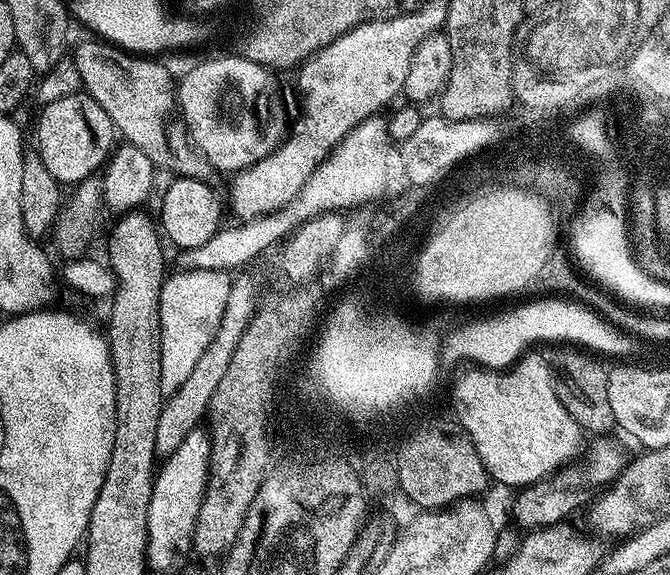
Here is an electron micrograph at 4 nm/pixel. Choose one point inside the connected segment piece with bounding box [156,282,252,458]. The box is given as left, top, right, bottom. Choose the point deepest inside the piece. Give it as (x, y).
(182, 412)

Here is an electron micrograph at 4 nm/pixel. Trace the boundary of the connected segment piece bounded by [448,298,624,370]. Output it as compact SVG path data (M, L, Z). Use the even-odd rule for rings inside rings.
M568 298L542 299L546 300L532 300L529 304L520 304L517 308L510 309L509 312L500 312L489 320L476 320L465 328L449 331L452 344L448 344L448 352L452 352L452 356L462 356L464 362L483 366L488 370L511 368L529 351L530 346L540 346L543 340L567 342L569 345L591 350L601 357L618 356L623 352L623 337L618 334L609 336L602 332L604 321L593 309Z

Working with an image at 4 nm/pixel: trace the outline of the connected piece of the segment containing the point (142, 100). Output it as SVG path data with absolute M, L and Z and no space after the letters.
M91 38L85 44L76 48L74 63L80 74L80 83L83 91L88 93L106 114L110 114L110 122L117 133L120 132L127 143L132 144L146 154L157 168L168 168L176 176L189 176L201 180L203 184L215 185L218 173L207 158L201 156L192 143L188 128L178 111L178 88L174 83L174 76L167 72L160 64L155 64L155 59L141 58L139 55L115 47L100 38Z

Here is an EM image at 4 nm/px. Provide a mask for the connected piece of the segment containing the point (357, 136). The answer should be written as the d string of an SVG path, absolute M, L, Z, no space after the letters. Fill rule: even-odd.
M377 114L363 120L315 168L295 200L269 215L237 223L236 227L223 227L201 247L179 249L175 253L175 267L184 272L192 269L232 272L320 214L360 206L381 195L383 197L390 186L390 146L392 139L388 121L383 115Z

